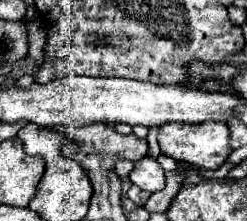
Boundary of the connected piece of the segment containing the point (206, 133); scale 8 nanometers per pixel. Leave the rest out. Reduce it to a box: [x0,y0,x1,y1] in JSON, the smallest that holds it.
[157,121,229,169]

